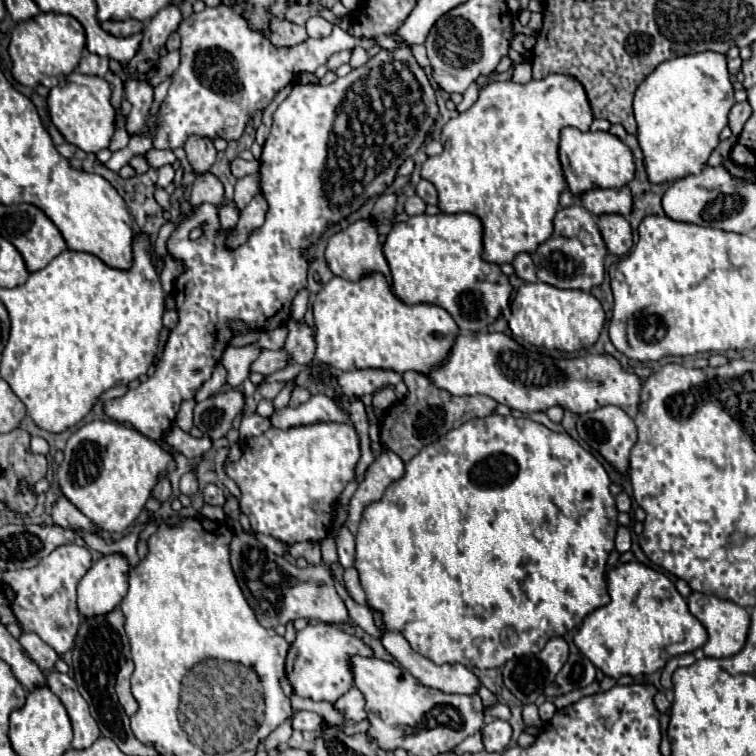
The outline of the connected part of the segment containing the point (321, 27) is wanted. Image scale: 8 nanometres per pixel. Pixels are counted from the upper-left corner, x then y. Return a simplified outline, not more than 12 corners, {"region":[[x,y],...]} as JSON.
{"region":[[320,16],[306,22],[308,36],[322,38],[332,32],[332,24]]}

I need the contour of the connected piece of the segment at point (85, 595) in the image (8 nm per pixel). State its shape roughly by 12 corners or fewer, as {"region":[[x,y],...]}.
{"region":[[106,554],[78,582],[78,610],[114,610],[128,590],[128,558]]}

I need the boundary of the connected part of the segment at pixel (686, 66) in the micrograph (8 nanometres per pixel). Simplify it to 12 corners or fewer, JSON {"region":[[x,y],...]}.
{"region":[[726,56],[662,62],[634,96],[650,184],[700,174],[734,106]]}

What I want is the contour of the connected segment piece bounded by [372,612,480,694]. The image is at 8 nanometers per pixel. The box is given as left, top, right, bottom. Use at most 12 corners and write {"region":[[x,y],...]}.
{"region":[[382,624],[384,648],[424,686],[476,694],[480,680],[462,664],[436,666]]}

